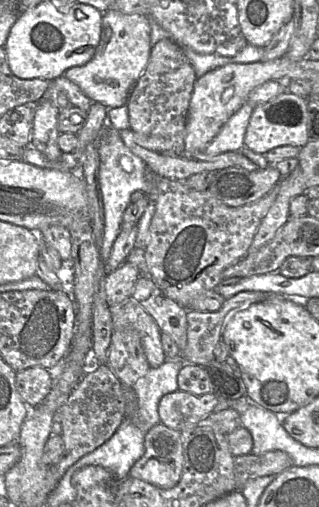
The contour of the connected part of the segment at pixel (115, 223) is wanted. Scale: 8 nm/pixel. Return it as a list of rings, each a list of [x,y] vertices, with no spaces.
[[[123,105],[120,107],[115,107],[108,110],[108,117],[111,120],[111,128],[108,129],[105,134],[103,134],[99,148],[98,154],[100,157],[100,165],[99,165],[99,172],[98,172],[98,184],[101,194],[101,200],[104,209],[104,240],[101,246],[101,257],[104,261],[107,261],[113,242],[115,238],[118,236],[120,231],[122,230],[122,218],[123,213],[126,207],[131,203],[131,195],[135,191],[142,191],[152,195],[152,200],[155,201],[156,198],[156,175],[145,162],[134,154],[122,141],[120,137],[119,131],[122,129],[130,129],[129,126],[129,114],[128,114],[128,107],[127,105]]]

